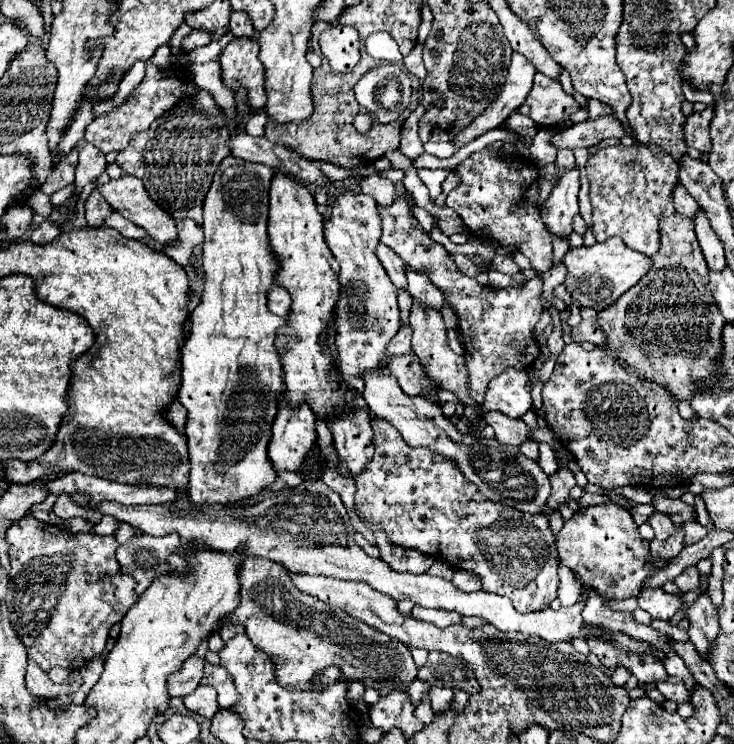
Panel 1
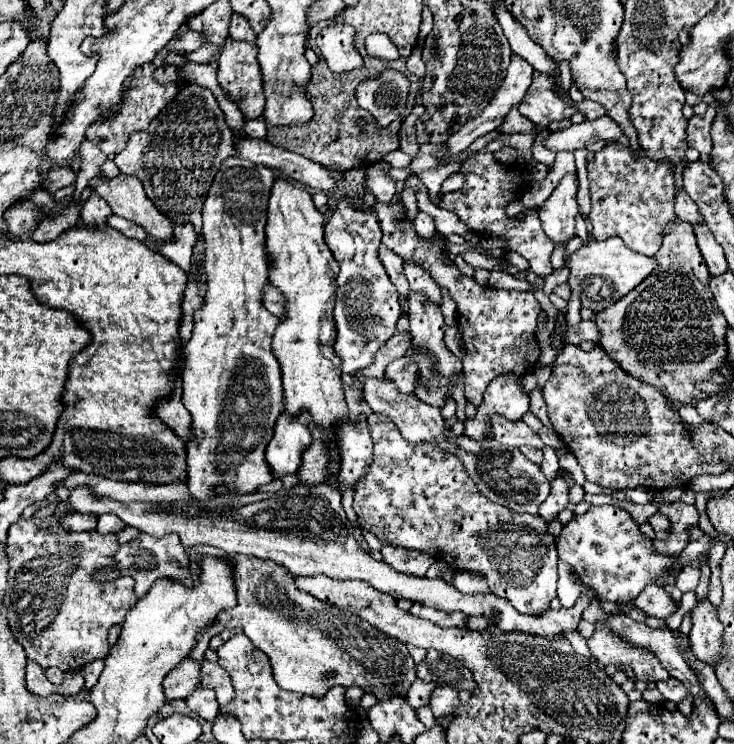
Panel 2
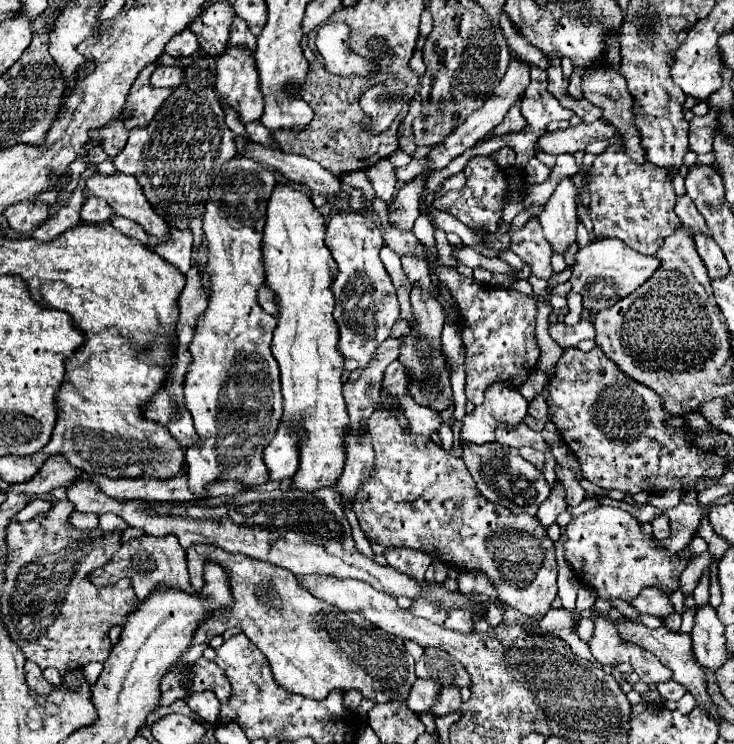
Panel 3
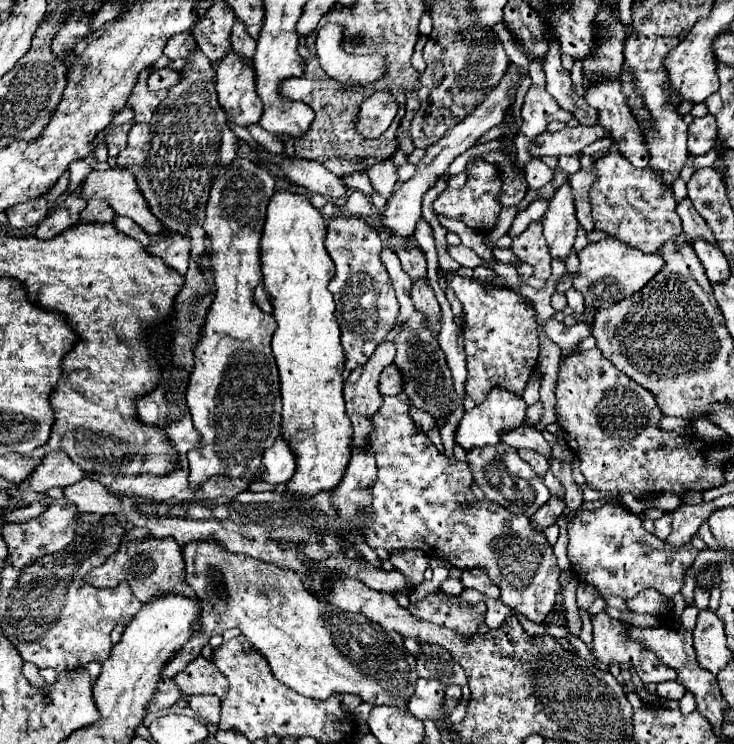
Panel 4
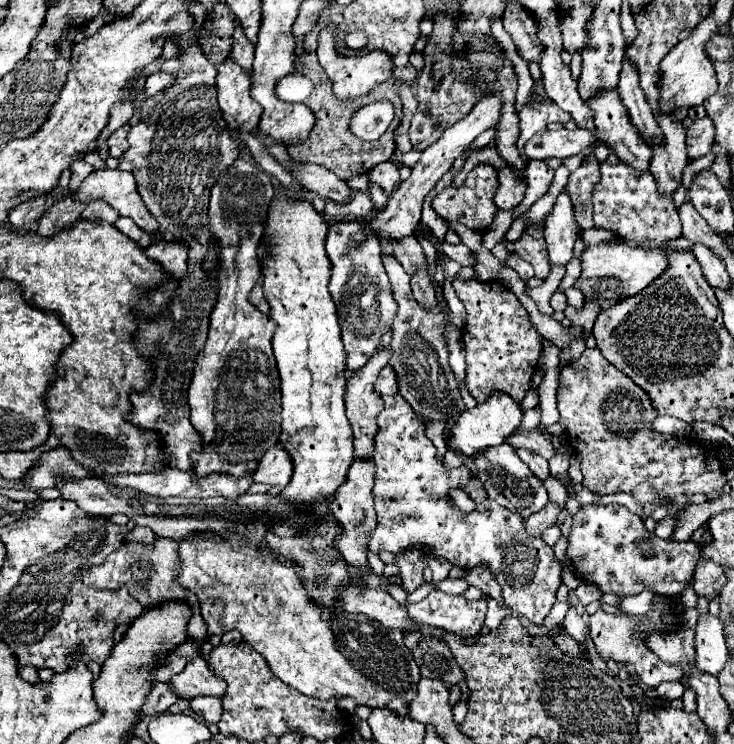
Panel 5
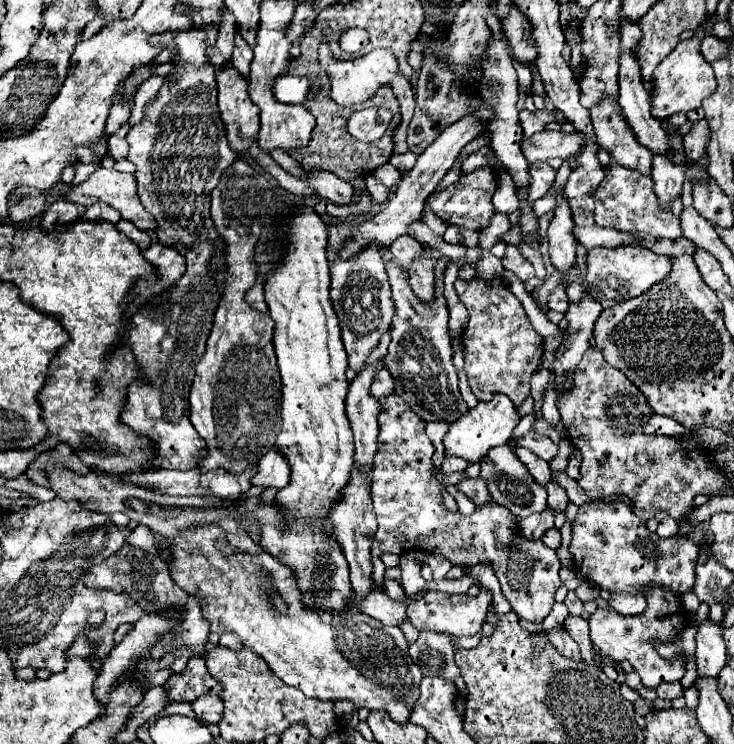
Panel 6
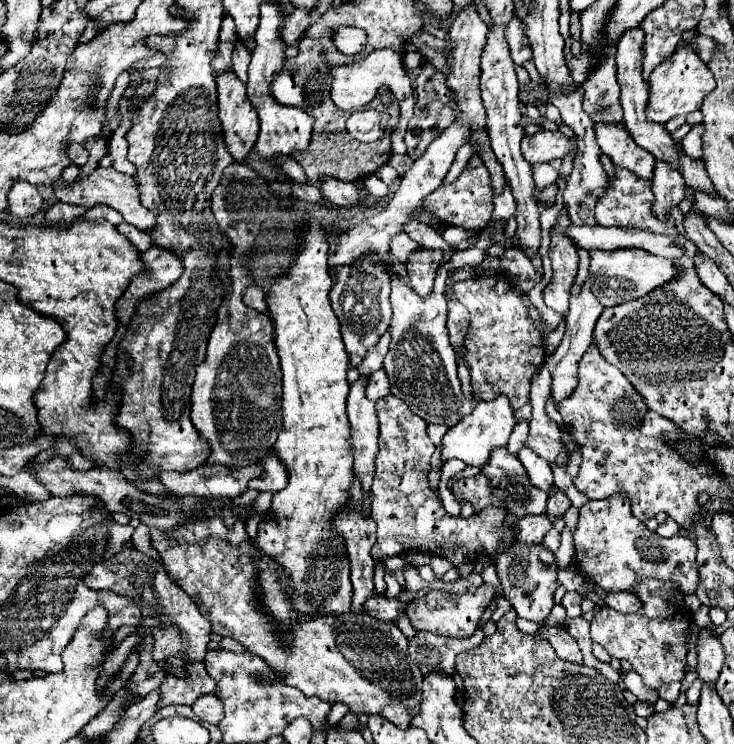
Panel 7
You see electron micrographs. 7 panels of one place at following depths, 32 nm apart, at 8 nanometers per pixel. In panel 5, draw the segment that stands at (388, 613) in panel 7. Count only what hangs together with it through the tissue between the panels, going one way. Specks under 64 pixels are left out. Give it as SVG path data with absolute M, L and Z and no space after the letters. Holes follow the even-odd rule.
M350 582L350 586L340 594L340 604L348 612L362 612L372 620L382 622L386 628L412 628L412 620L406 614L406 606L398 604L384 590L360 590Z

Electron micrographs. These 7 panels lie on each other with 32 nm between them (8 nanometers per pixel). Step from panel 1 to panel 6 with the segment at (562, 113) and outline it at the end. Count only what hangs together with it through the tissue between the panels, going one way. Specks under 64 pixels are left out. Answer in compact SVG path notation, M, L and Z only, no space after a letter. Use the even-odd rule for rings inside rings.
M528 110L520 112L520 122L522 122L522 130L524 130L524 138L530 138L532 134L544 130L544 126L548 122L564 122L562 114L558 118L552 118L552 114L548 110L538 112L538 114L530 114Z

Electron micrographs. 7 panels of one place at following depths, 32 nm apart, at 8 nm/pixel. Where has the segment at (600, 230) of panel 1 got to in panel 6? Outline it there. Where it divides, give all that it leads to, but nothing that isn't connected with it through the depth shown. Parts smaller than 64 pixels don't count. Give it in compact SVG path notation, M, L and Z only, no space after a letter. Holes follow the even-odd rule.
M612 162L612 166L606 170L606 178L600 184L594 200L596 200L594 220L598 226L618 228L618 230L632 232L632 234L648 232L652 236L662 236L662 238L682 236L680 220L670 212L668 206L660 208L650 176L642 176L630 168L622 168Z

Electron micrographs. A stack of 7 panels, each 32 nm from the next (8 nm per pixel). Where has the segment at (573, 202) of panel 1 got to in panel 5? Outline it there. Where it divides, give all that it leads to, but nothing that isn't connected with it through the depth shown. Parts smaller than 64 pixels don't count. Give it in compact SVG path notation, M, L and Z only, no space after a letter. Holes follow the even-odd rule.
M566 190L560 192L552 212L546 216L546 230L544 238L548 244L548 254L550 262L558 266L566 266L572 256L574 256L574 242L576 242L576 220L574 220L574 210L570 196Z

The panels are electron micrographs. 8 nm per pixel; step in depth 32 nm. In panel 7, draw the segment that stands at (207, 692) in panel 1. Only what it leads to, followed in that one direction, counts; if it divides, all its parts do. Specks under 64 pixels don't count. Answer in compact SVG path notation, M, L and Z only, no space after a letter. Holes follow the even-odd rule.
M204 694L200 696L194 704L192 704L194 714L210 724L220 724L220 720L224 718L224 710L220 704L220 698L216 698L214 694Z

